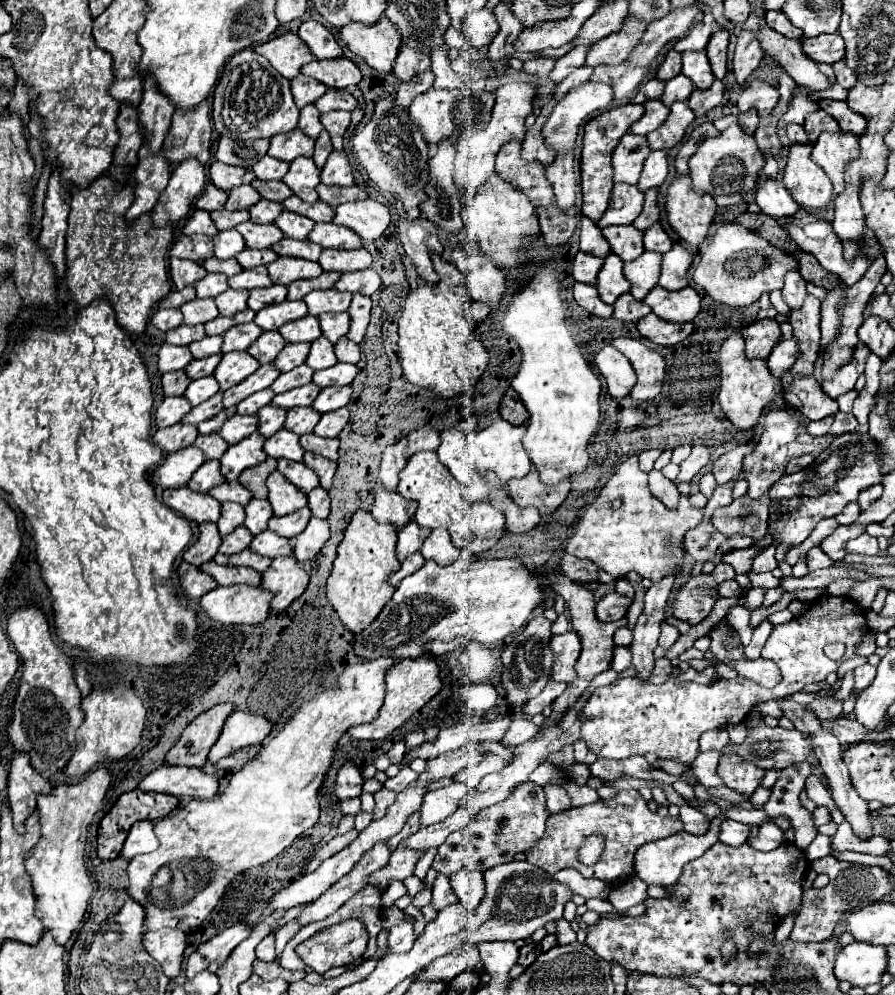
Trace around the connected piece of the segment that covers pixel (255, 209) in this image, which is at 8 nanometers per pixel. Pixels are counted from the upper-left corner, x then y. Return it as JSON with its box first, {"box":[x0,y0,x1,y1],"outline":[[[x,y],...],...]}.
{"box":[250,200,284,224],"outline":[[[260,200],[250,208],[250,220],[254,220],[256,224],[272,224],[278,214],[282,214],[284,206],[280,202],[272,202],[272,200]]]}

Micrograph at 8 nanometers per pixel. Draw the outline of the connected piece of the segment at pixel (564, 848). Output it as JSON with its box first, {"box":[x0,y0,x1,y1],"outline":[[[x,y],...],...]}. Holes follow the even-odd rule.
{"box":[526,790,684,884],"outline":[[[620,790],[610,800],[598,800],[586,806],[570,808],[560,814],[552,814],[546,822],[544,838],[526,852],[526,860],[550,874],[556,874],[558,870],[572,866],[584,878],[598,878],[598,880],[612,884],[618,880],[626,880],[628,876],[634,874],[634,854],[642,844],[668,838],[682,830],[684,830],[684,824],[680,816],[660,818],[656,812],[652,812],[646,806],[646,800],[636,790]],[[592,834],[604,836],[604,852],[596,864],[586,866],[578,860],[578,850],[582,842]]]}

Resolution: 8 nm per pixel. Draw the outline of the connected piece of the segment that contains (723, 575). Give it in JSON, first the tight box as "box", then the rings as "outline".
{"box":[672,562,736,626],"outline":[[[722,562],[716,564],[708,574],[700,572],[696,576],[688,576],[686,584],[678,590],[676,600],[672,602],[672,616],[686,620],[690,626],[702,622],[718,598],[716,586],[734,576],[736,572],[733,567]]]}

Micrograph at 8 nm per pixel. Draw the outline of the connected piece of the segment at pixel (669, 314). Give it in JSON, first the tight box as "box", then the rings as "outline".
{"box":[644,286,700,322],"outline":[[[660,286],[650,290],[644,302],[652,308],[652,312],[668,322],[690,322],[700,310],[700,298],[694,288],[684,288],[678,292],[668,292]]]}

